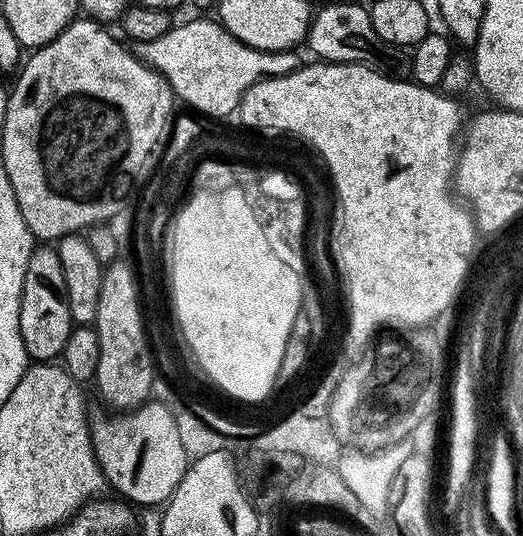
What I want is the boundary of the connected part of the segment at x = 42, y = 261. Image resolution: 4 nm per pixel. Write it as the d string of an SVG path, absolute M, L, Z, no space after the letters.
M52 247L33 248L30 259L26 263L26 275L22 283L20 300L20 334L29 358L36 363L55 362L63 354L64 344L73 328L70 307L64 296L62 263L58 259L56 250Z

